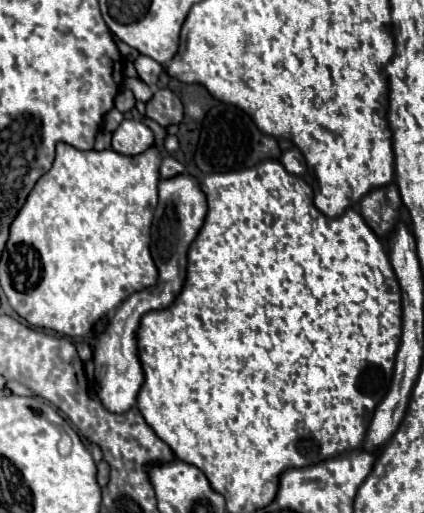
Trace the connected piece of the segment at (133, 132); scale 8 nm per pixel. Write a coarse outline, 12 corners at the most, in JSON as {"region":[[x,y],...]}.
{"region":[[124,119],[112,133],[112,149],[138,155],[154,133],[138,119]]}

